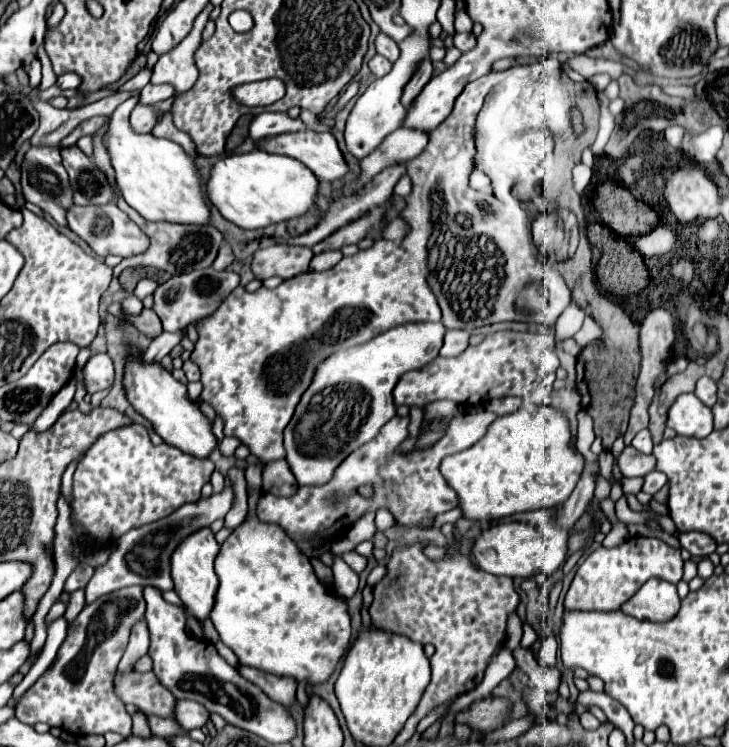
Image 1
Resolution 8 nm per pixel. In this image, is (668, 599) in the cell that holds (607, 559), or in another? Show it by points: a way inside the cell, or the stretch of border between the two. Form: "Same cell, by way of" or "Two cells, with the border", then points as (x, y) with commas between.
Two cells, with the border (620, 609), (624, 602), (630, 600), (650, 578), (661, 578), (676, 585)

